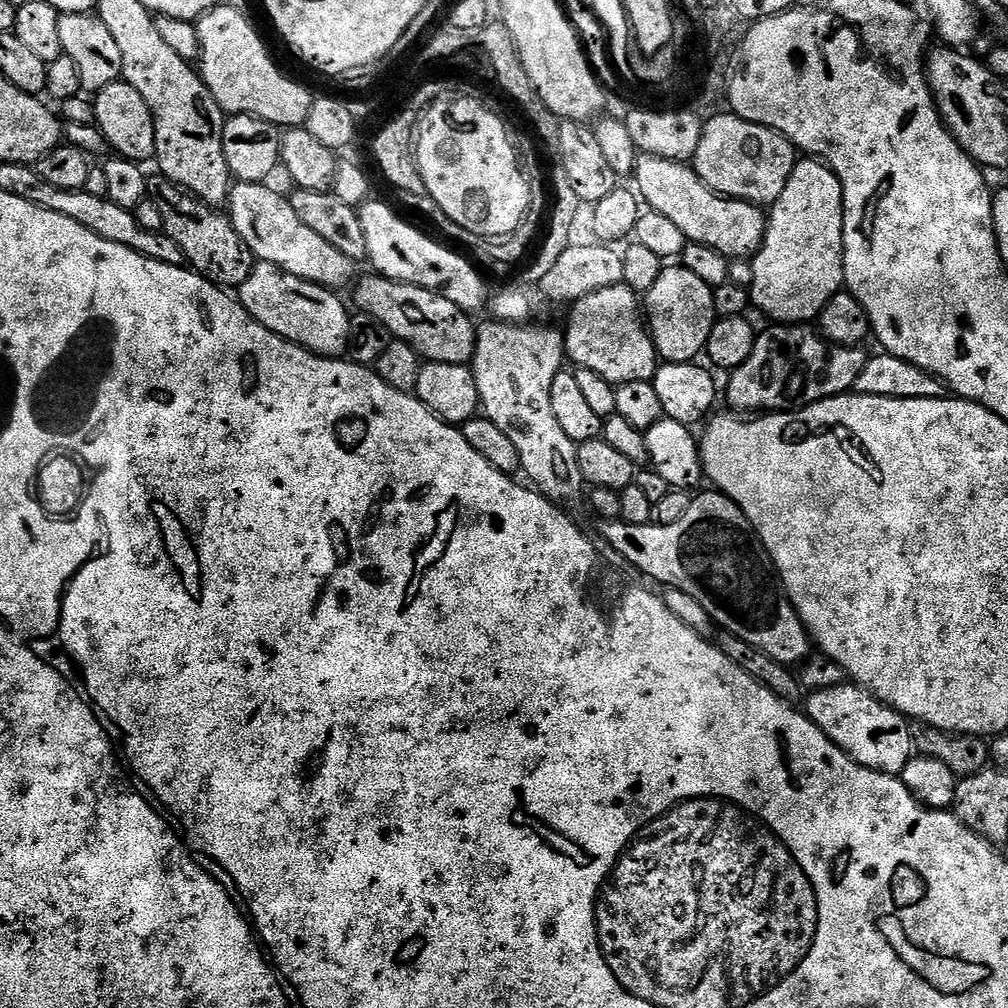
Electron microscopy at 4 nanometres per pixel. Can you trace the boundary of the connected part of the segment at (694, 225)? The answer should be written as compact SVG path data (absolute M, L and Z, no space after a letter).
M640 154L636 158L635 180L641 201L651 211L671 218L691 243L710 246L729 258L751 258L764 244L765 213L755 204L731 200L710 190L691 163Z

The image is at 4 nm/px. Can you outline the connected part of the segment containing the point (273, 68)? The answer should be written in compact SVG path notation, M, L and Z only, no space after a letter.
M224 2L217 3L195 21L195 26L200 43L198 71L225 114L257 116L284 130L307 121L312 110L313 94L308 93L298 81L284 76L242 9Z

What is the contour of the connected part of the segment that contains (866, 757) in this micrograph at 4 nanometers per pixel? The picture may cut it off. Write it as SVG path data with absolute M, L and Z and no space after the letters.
M851 682L827 688L821 692L807 693L806 714L854 762L882 774L899 776L900 771L914 755L914 728L908 717L886 706L866 689Z

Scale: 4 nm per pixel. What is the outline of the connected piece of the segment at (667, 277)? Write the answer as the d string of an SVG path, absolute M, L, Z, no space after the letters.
M682 264L667 265L654 286L644 296L648 329L661 361L669 364L689 364L699 359L707 349L710 331L718 319L714 310L713 285L686 270Z

